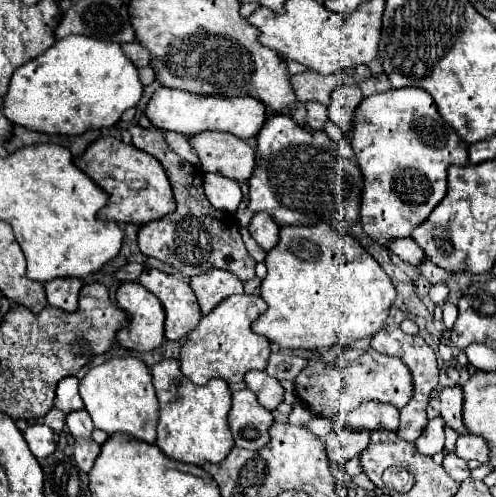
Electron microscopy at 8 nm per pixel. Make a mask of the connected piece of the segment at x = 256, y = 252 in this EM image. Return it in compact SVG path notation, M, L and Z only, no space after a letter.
M241 228L239 230L241 232L241 236L243 236L243 242L245 242L245 246L247 246L247 252L251 254L251 258L253 260L257 260L257 262L263 262L265 260L265 256L267 256L267 252L251 238L251 234L249 234L249 230L247 228Z

